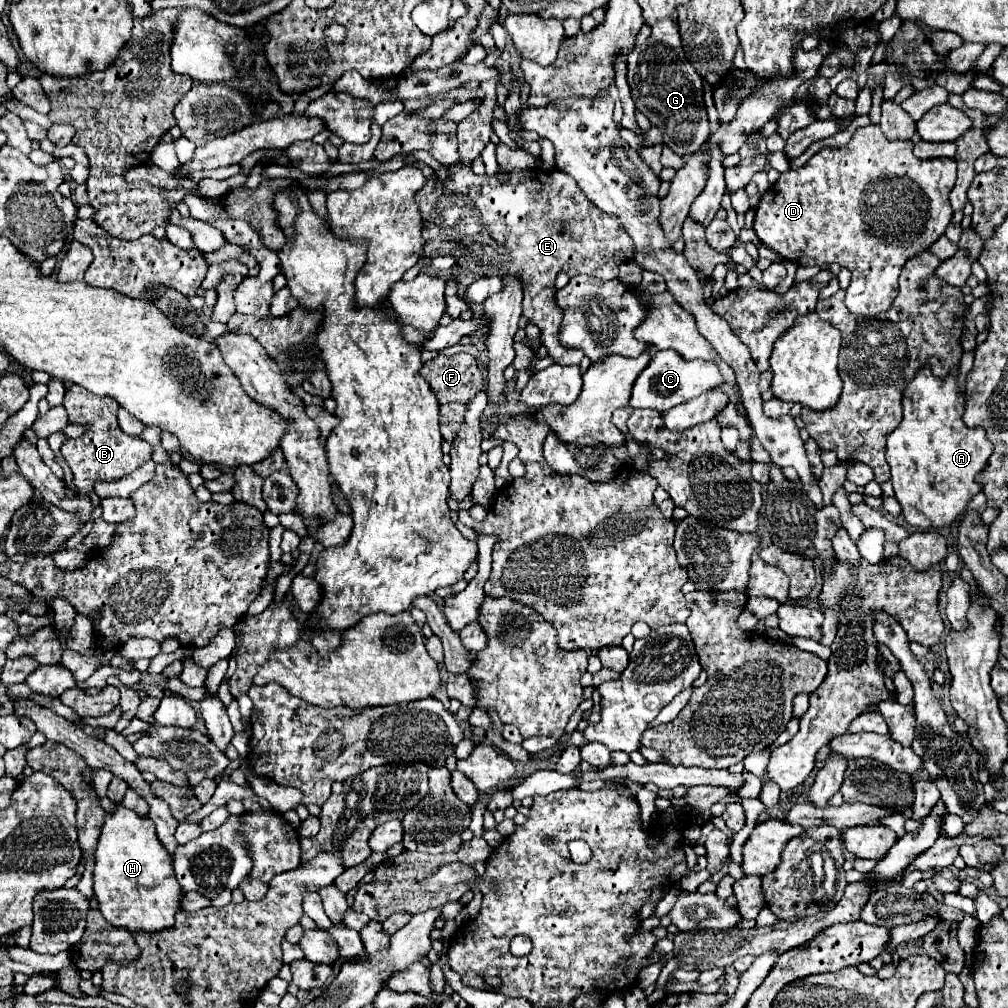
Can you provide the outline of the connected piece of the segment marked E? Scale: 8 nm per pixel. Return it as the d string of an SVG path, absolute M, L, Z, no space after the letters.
M486 92L484 102L480 108L476 108L472 114L468 114L458 124L458 152L462 156L462 164L450 168L452 178L448 182L432 182L428 180L426 186L416 194L416 204L422 212L424 220L424 254L434 258L440 254L452 254L456 258L456 264L460 270L470 272L474 276L506 276L516 274L524 282L524 316L528 322L536 324L542 334L542 346L548 350L548 356L560 364L560 366L574 366L580 364L584 358L581 349L569 349L560 346L558 342L558 328L560 328L560 310L556 310L554 278L558 272L566 272L568 276L576 274L588 274L600 280L616 280L618 278L618 266L622 262L628 262L634 256L634 242L626 234L626 230L582 194L582 190L576 186L576 182L560 172L538 172L538 170L520 170L512 172L512 178L508 184L500 184L496 176L476 176L470 172L470 164L474 158L478 158L484 150L484 146L490 142L492 136L492 112L496 100L492 98L494 92Z

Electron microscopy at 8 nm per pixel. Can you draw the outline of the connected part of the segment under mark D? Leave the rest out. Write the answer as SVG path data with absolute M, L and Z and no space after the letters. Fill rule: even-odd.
M872 124L872 126L866 126L866 128L858 128L858 130L856 130L856 132L854 132L854 136L852 136L852 140L850 140L850 142L848 142L848 144L846 144L846 146L840 146L840 148L822 148L822 150L820 150L820 152L816 152L816 154L814 154L814 156L812 156L812 158L810 158L810 160L808 160L808 164L804 164L804 166L802 166L802 168L798 168L798 170L788 170L788 172L784 172L784 174L782 174L782 176L780 176L780 180L778 180L778 182L776 182L776 184L774 184L774 186L772 186L772 200L770 200L770 188L768 188L768 190L766 190L766 192L764 192L764 196L762 196L762 200L760 200L760 204L758 204L758 208L756 208L756 218L754 218L754 230L756 230L756 234L758 234L758 238L760 238L760 242L762 242L762 244L766 244L766 246L768 246L768 248L772 248L772 250L774 250L774 252L778 252L778 254L780 254L780 256L782 256L782 258L784 258L784 260L790 260L790 262L796 262L796 264L798 264L798 266L824 266L824 264L830 264L830 262L836 262L836 264L840 264L840 266L842 266L842 268L848 268L848 270L850 270L850 272L852 272L852 282L850 282L850 286L848 286L848 290L846 290L846 300L844 300L844 304L846 304L846 308L848 308L848 310L850 310L850 312L852 312L852 314L860 314L860 316L876 316L876 314L882 314L882 312L886 312L886 310L888 310L888 308L890 308L890 306L892 306L892 304L894 304L894 298L896 298L896 296L898 296L898 274L900 274L900 270L902 270L902 266L904 266L904 264L906 264L906 260L908 260L908 258L912 258L912 256L916 256L916 254L920 254L920 252L924 252L924 250L928 250L928 248L930 248L930 246L932 246L932 244L934 244L934 242L936 242L936 240L938 240L938 238L940 238L940 236L942 236L942 234L944 234L944 230L946 230L946 226L948 226L948 224L950 224L950 220L952 220L952 212L954 212L954 210L952 210L952 206L950 206L950 198L948 198L948 194L950 194L950 190L952 190L952 186L954 186L954 180L956 180L956 162L954 162L954 160L952 160L952 158L932 158L932 160L922 160L922 158L916 158L916 156L914 156L914 154L912 154L912 148L914 148L914 144L912 144L912 142L910 142L910 140L904 140L904 142L902 142L902 140L888 140L888 138L886 138L886 136L884 136L884 134L882 134L882 130L880 130L880 126L876 126L876 124ZM890 180L900 180L900 192L898 192L898 196L892 196L892 200L890 200L890 192L888 192L888 190L886 190L886 186L888 186L888 184L890 184ZM876 200L878 200L878 202L888 202L888 200L890 200L890 202L894 202L894 208L888 208L888 210L892 210L892 214L888 214L888 216L886 216L886 218L884 218L884 214L880 214L880 212L878 212L878 210L880 210L880 208L878 208L878 204L876 204Z

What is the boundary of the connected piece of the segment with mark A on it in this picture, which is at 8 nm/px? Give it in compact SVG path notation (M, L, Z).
M922 366L904 388L904 418L886 442L886 462L892 474L890 482L902 506L902 516L918 530L952 524L966 512L972 496L982 492L982 484L974 478L984 470L992 454L986 430L968 428L960 418L966 396L962 396L958 388L958 376L960 370L954 370L946 378L938 378L928 366Z

